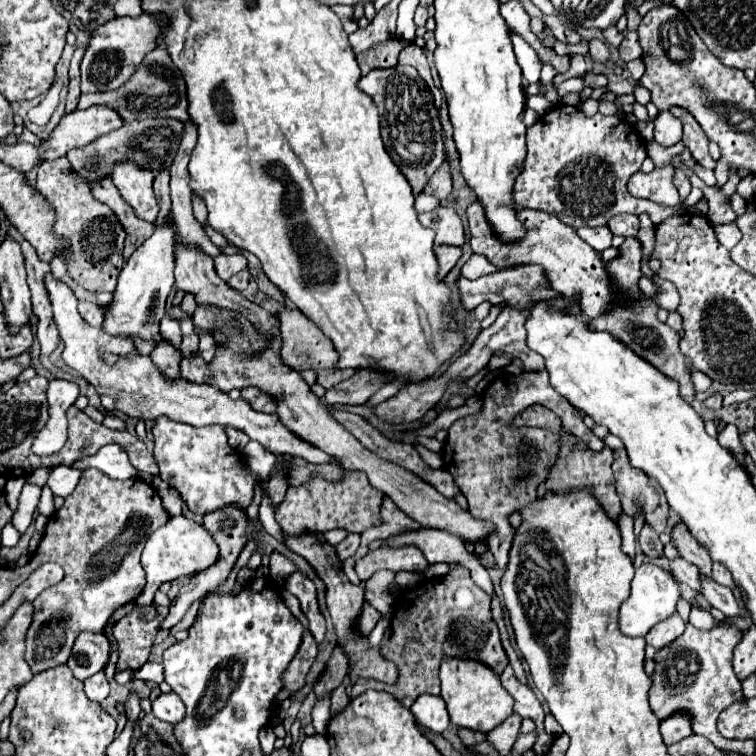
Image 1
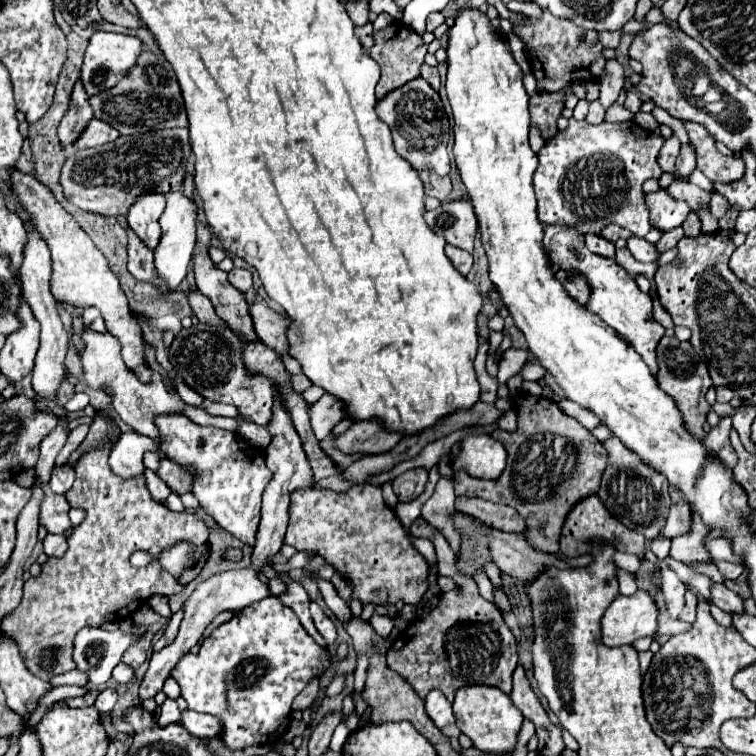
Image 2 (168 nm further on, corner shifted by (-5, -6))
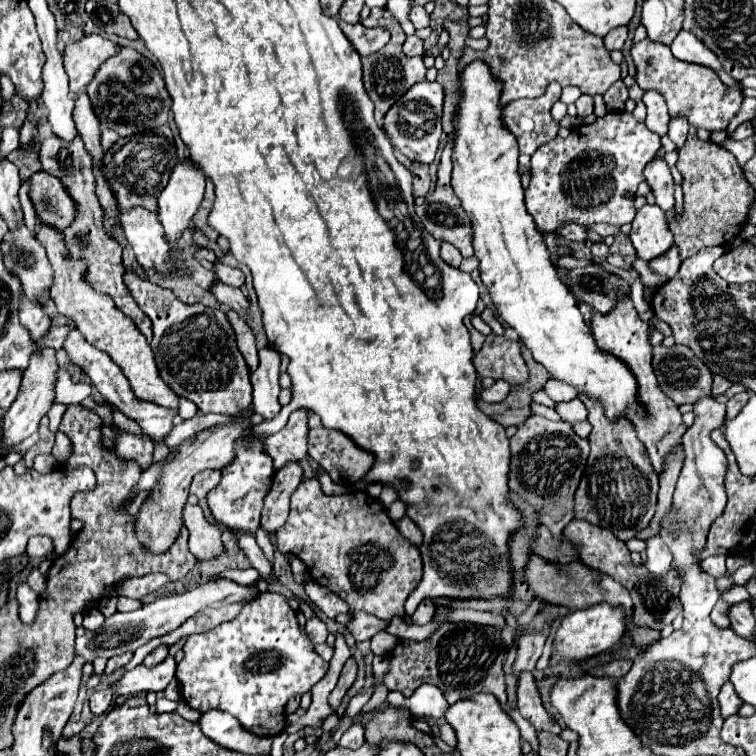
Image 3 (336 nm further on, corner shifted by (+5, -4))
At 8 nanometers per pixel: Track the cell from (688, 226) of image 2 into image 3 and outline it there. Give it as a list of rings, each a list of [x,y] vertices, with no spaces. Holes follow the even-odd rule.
[[[656,154],[644,168],[644,178],[650,184],[654,196],[656,196],[656,204],[668,212],[674,208],[674,182],[672,182],[672,174],[670,168],[664,160],[662,154]]]

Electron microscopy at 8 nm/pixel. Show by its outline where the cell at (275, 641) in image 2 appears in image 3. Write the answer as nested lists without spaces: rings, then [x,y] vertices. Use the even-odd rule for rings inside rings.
[[[262,592],[256,600],[248,602],[238,618],[224,622],[204,634],[192,634],[184,644],[184,658],[176,666],[176,678],[180,682],[182,698],[188,706],[205,712],[210,709],[228,710],[240,720],[240,724],[256,736],[276,736],[284,732],[286,718],[284,706],[290,696],[308,692],[328,670],[328,662],[314,652],[312,642],[300,632],[294,610],[286,598],[274,592]]]

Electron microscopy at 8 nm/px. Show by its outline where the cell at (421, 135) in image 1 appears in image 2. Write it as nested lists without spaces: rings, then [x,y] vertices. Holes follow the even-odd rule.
[[[416,78],[406,86],[390,92],[384,100],[378,102],[376,112],[380,120],[390,126],[396,152],[408,160],[414,170],[432,170],[438,176],[446,176],[450,172],[450,158],[446,152],[450,134],[448,116],[438,92],[424,78]]]

